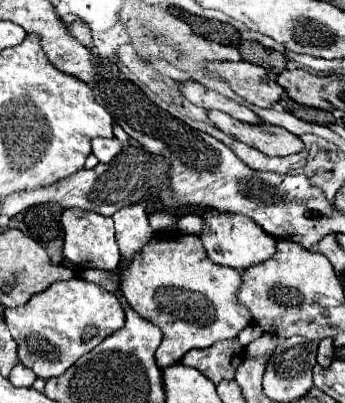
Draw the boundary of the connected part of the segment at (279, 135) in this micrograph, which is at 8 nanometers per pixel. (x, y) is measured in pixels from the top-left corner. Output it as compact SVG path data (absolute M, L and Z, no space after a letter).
M207 111L207 117L223 133L239 139L241 143L249 147L259 149L265 155L285 157L285 155L299 153L303 149L303 141L283 127L275 127L269 123L249 125L249 123L233 119L231 115L223 111Z

